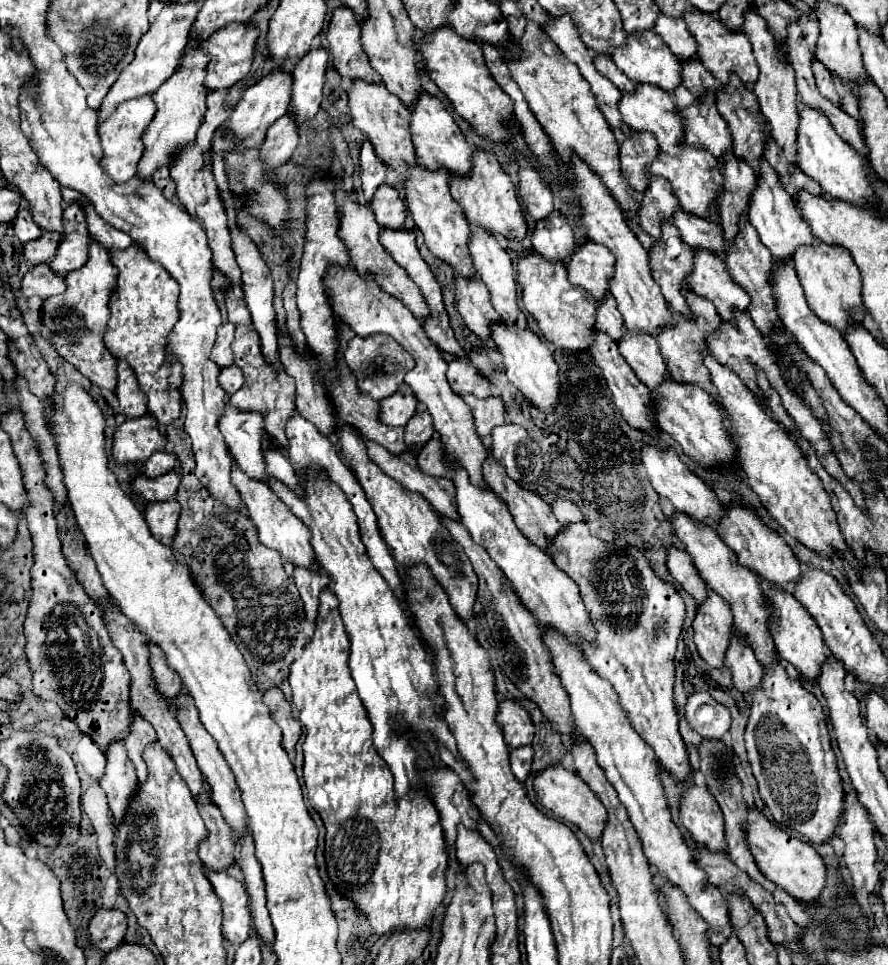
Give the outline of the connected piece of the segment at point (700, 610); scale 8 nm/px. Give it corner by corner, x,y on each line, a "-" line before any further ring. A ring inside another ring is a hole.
707,588
707,598
697,606
693,620
693,640
699,656
711,666
725,664
727,638
733,626
733,616
729,604
711,588

